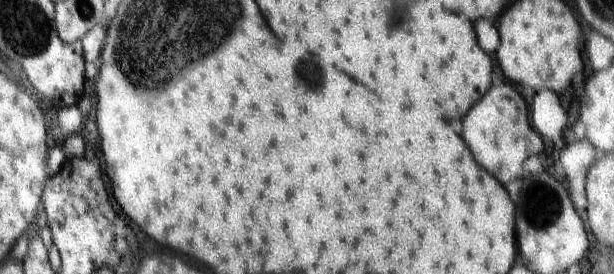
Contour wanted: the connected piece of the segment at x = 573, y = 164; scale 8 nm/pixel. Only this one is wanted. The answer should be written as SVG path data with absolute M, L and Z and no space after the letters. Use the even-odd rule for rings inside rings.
M585 137L573 141L561 151L561 167L565 171L567 189L573 207L583 221L587 221L588 203L585 201L585 182L590 165L597 159L593 144Z

